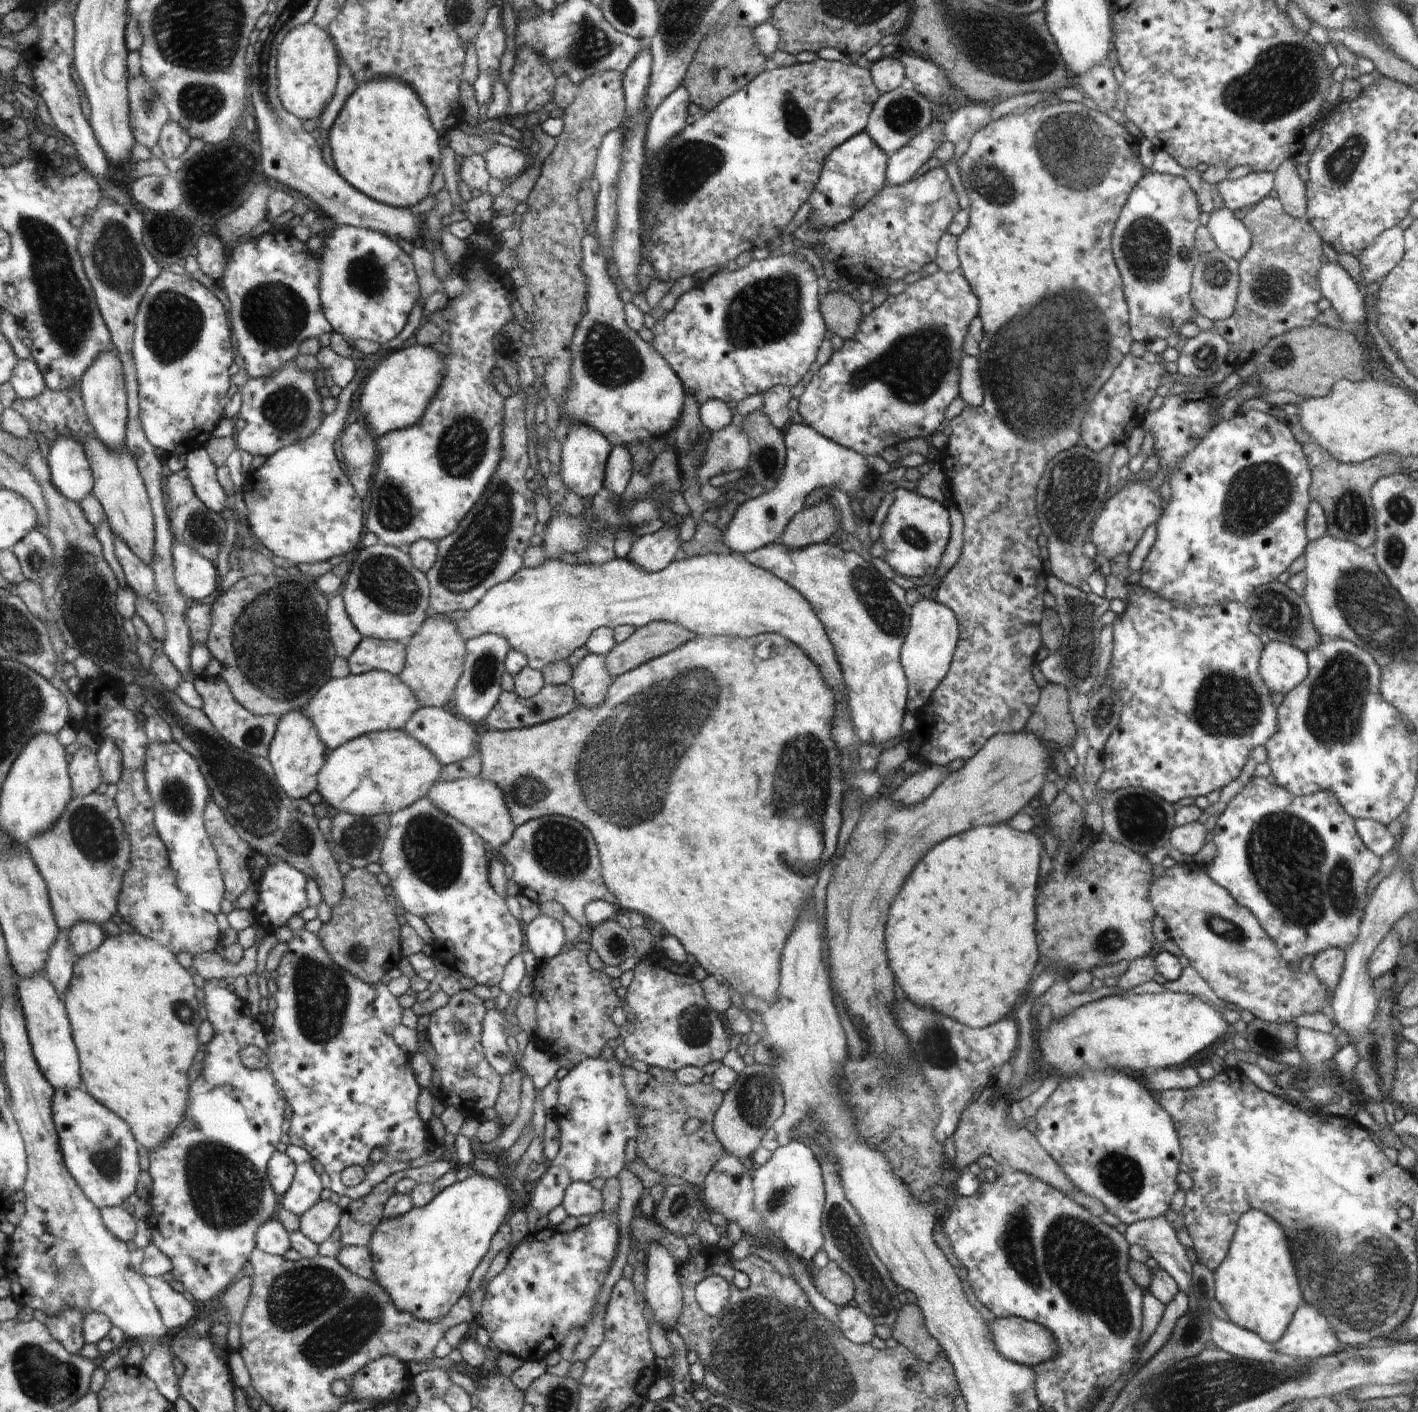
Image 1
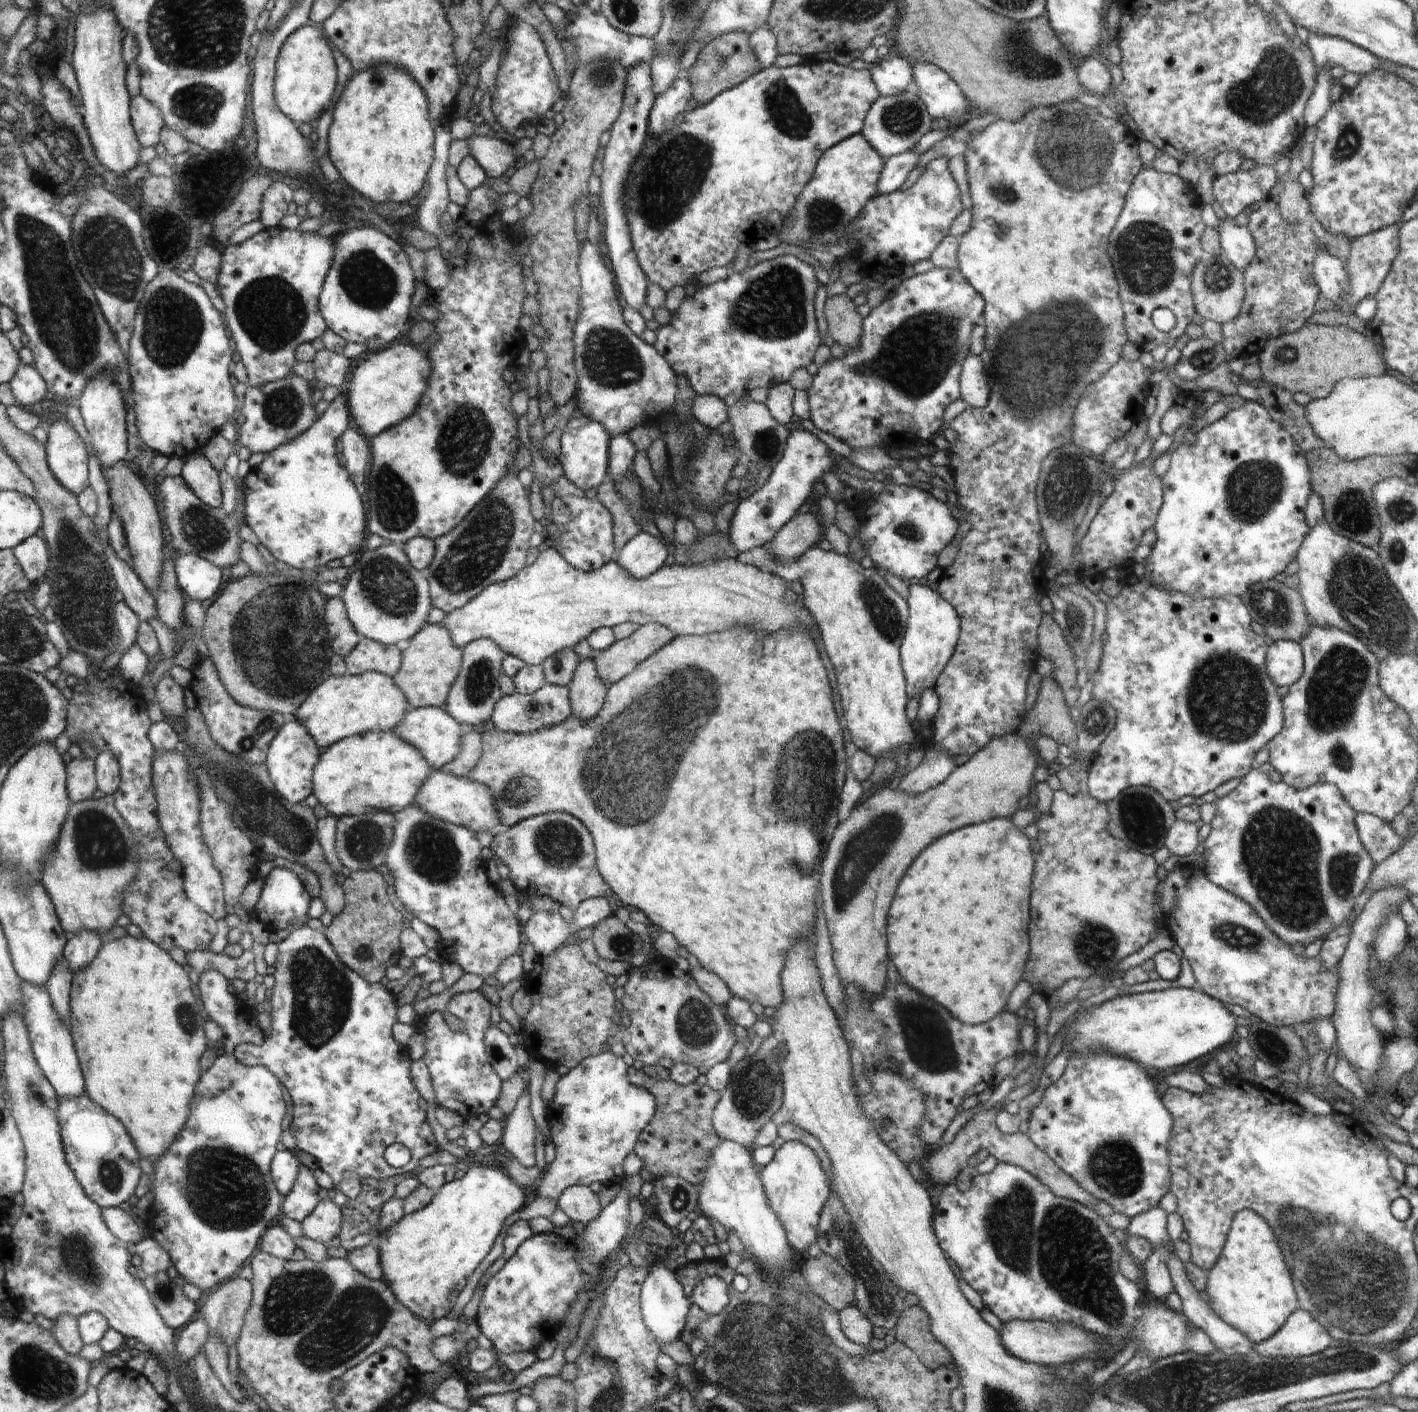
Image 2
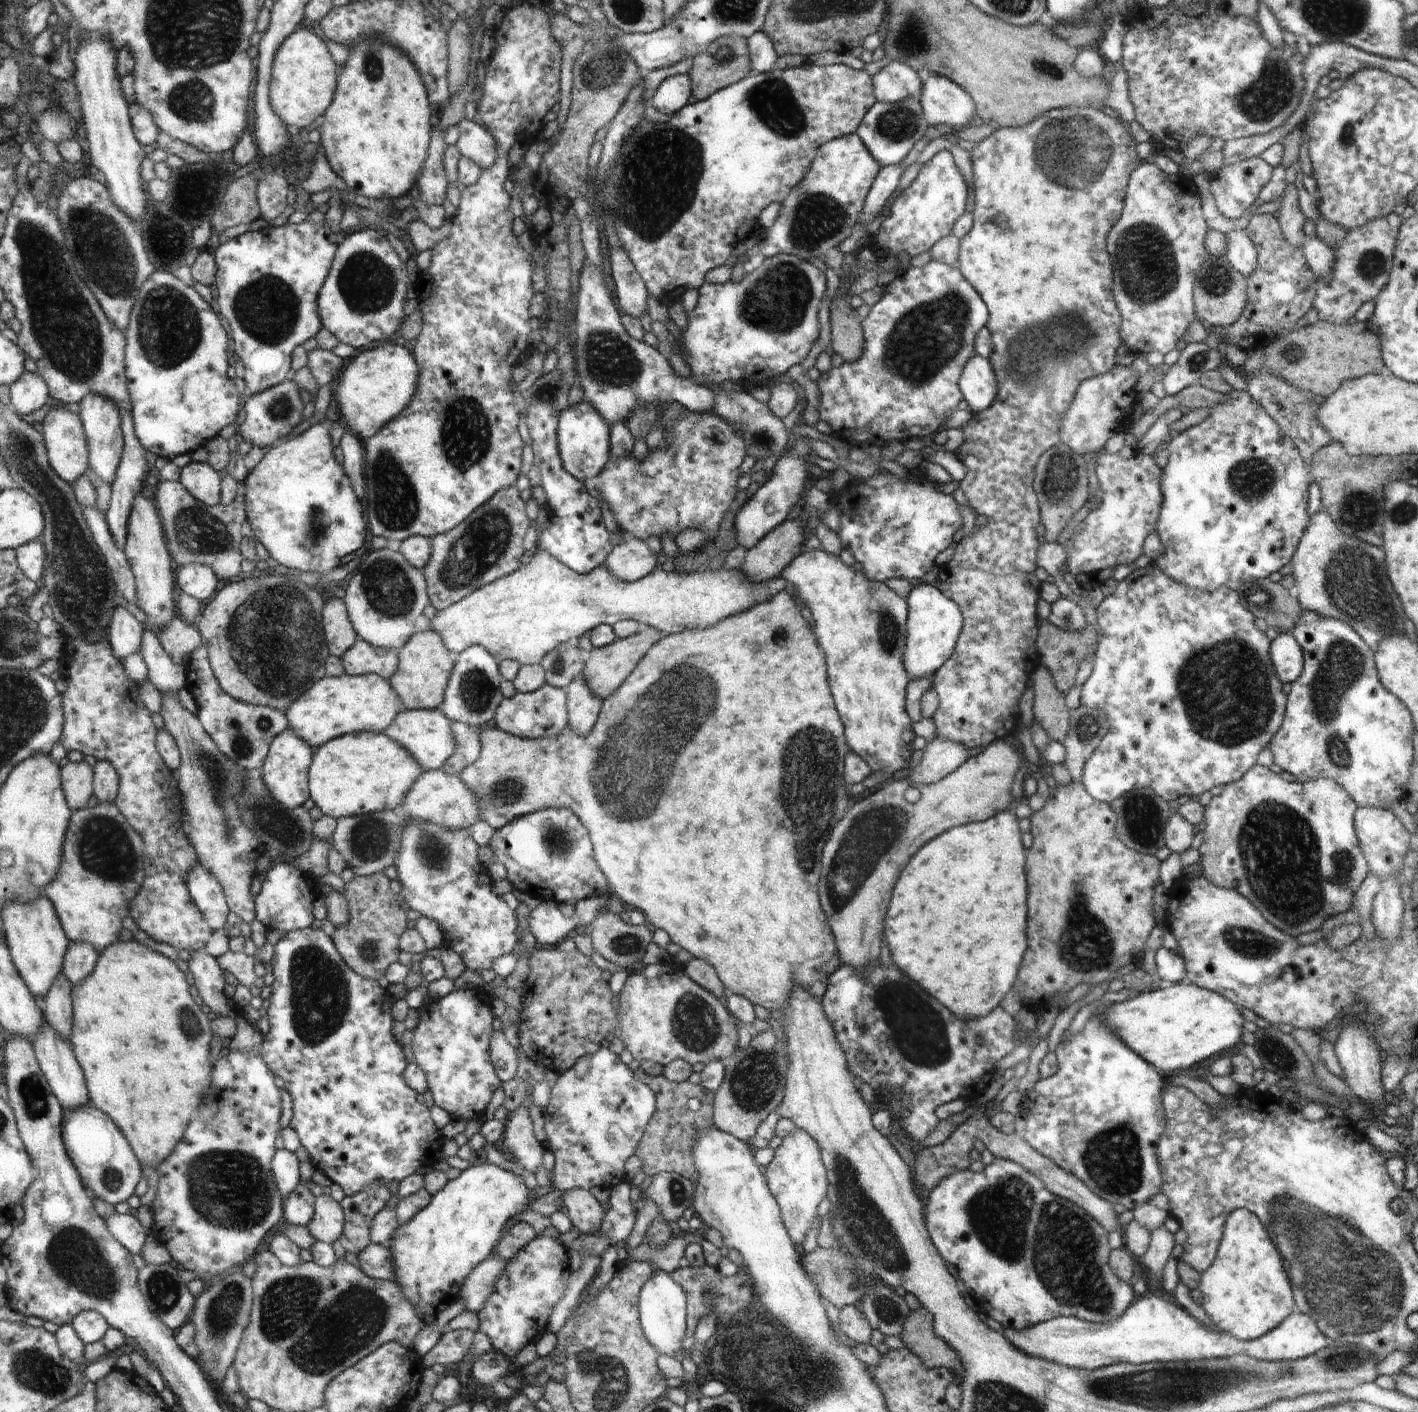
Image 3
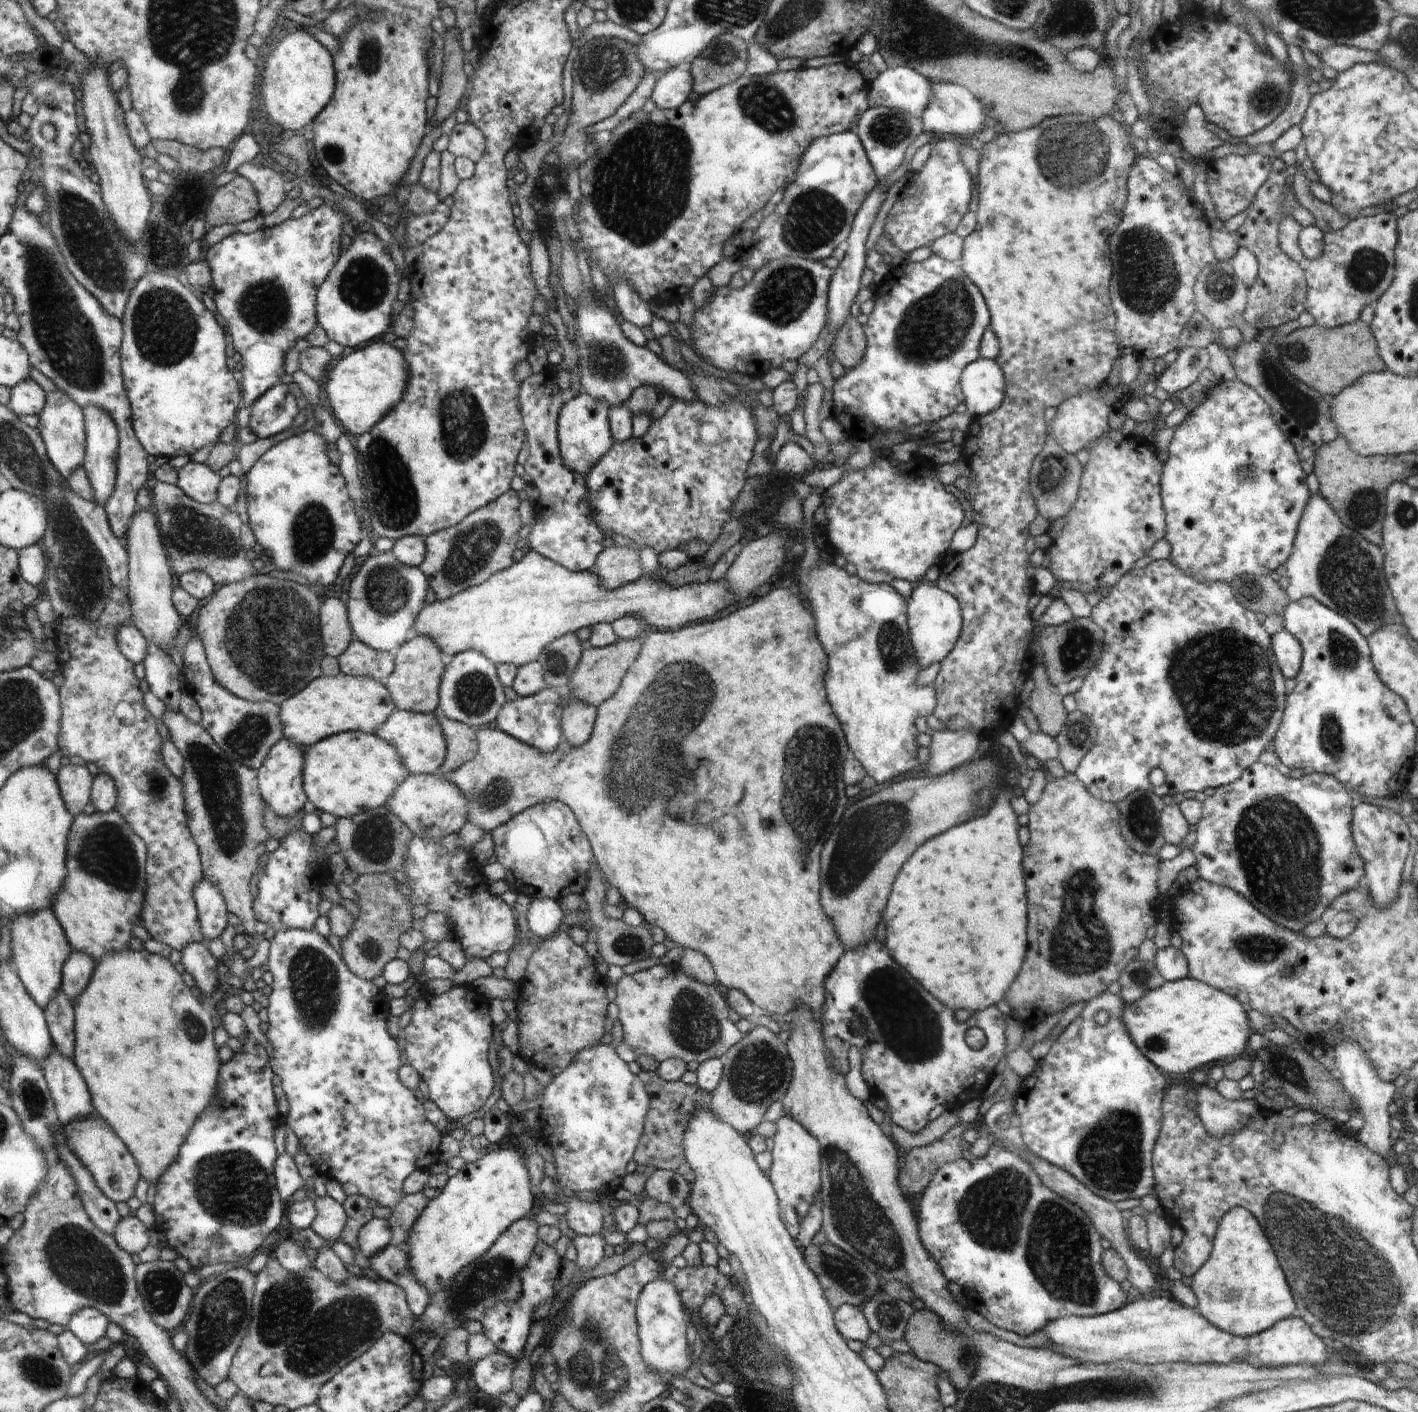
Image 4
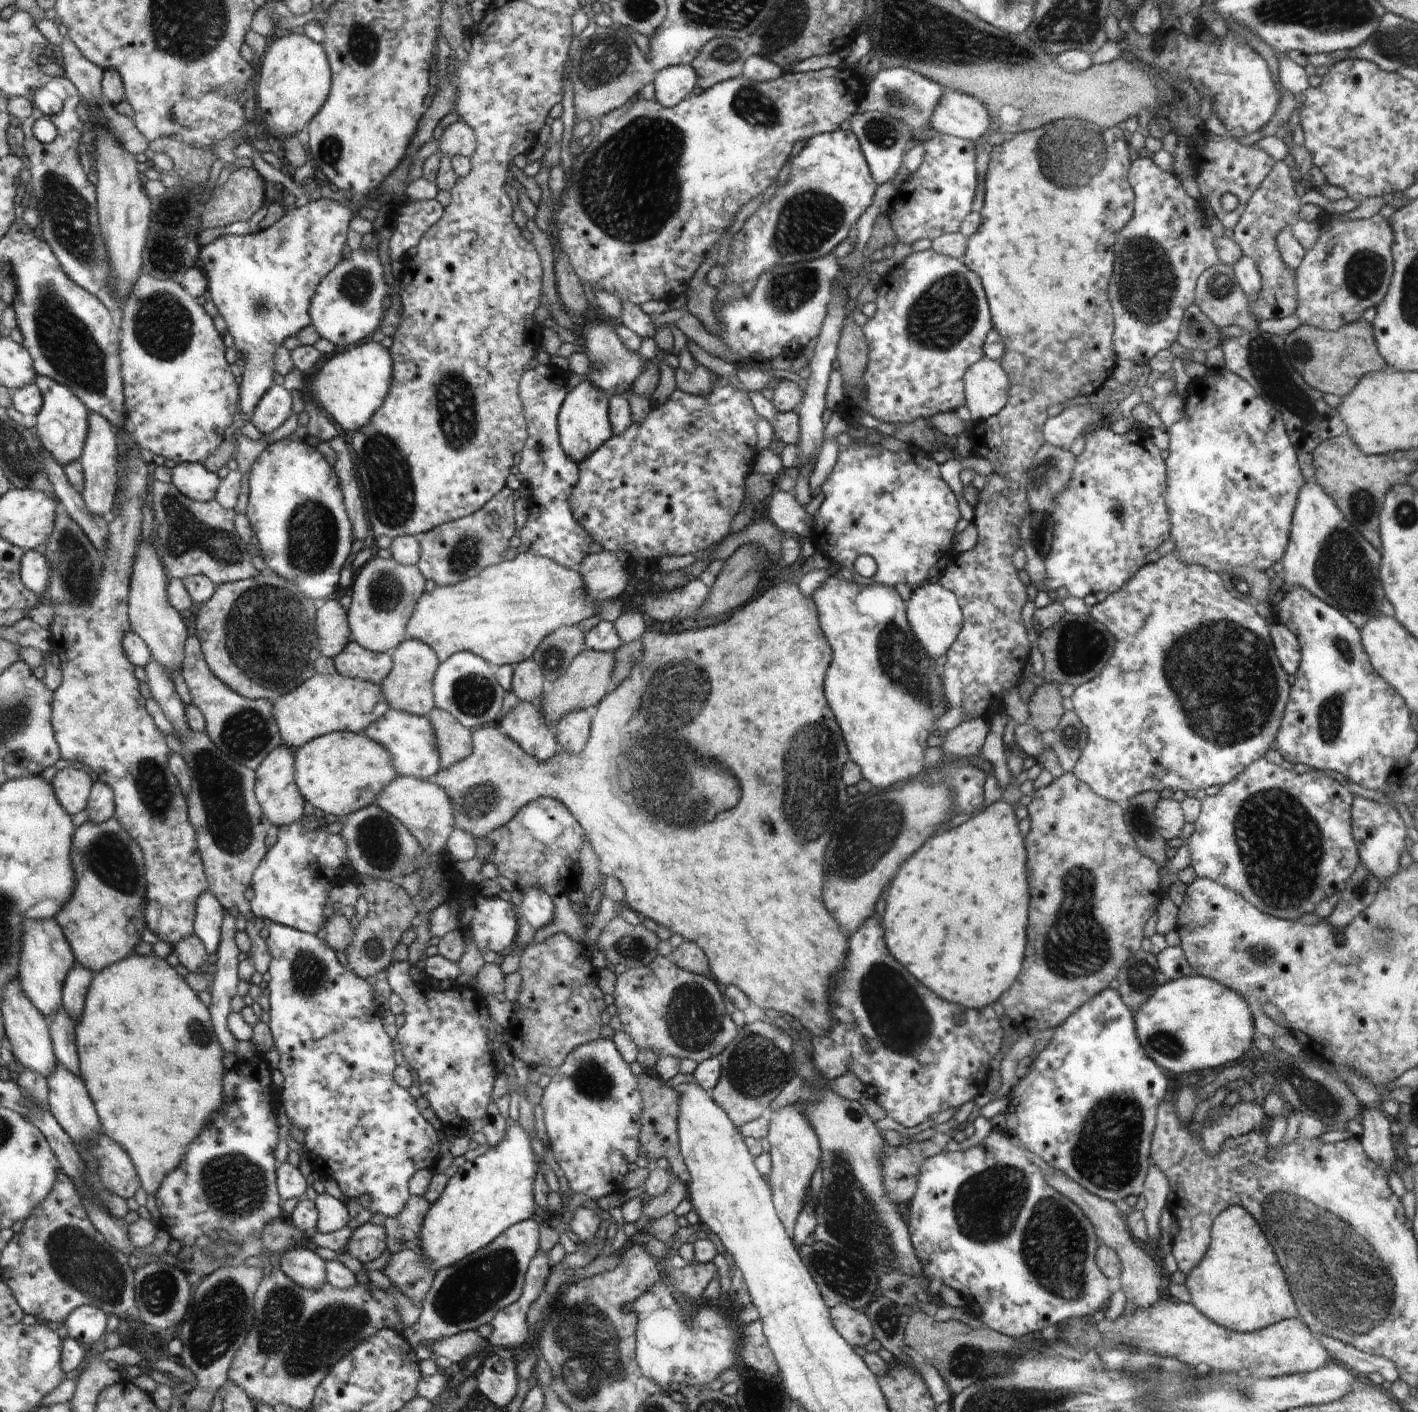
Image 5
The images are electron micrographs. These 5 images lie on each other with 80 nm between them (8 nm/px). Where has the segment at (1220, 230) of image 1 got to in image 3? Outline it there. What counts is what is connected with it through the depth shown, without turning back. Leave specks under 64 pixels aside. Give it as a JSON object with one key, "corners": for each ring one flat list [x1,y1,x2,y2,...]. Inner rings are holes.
{"corners":[[1242,227,1227,233,1228,252,1226,252,1225,261,1236,272,1248,278,1257,264,1257,252,1254,244,1248,240,1246,232]]}

